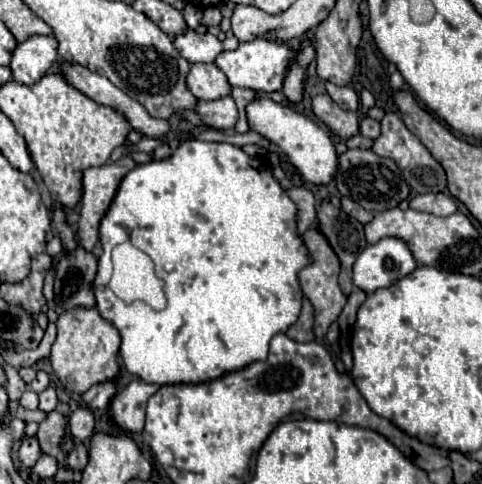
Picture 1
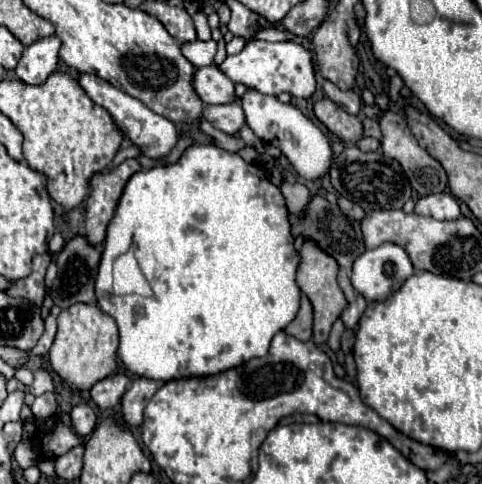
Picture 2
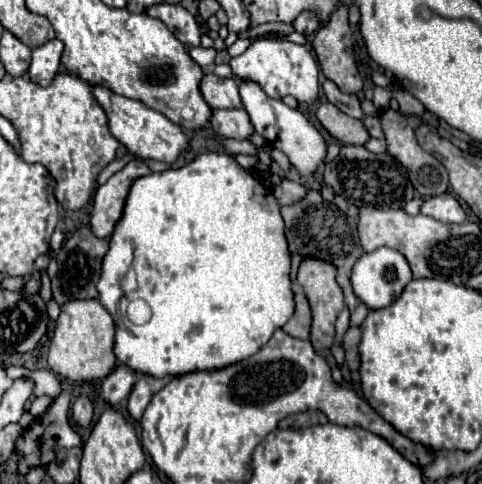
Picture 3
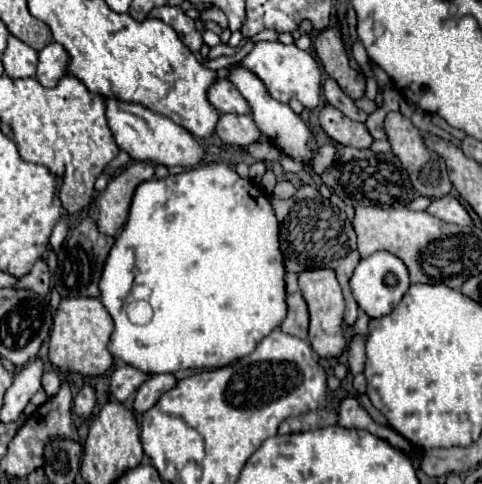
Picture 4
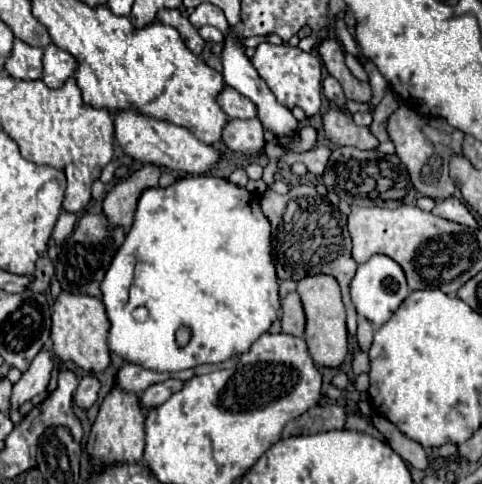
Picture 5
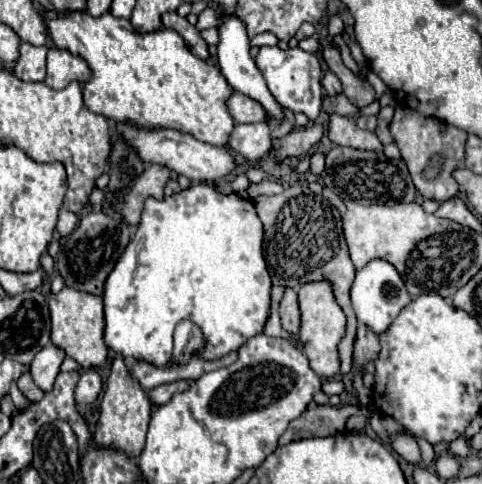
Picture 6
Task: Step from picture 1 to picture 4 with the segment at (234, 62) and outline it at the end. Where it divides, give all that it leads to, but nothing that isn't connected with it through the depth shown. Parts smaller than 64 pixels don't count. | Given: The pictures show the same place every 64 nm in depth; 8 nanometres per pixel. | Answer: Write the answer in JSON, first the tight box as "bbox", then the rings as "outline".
{"bbox":[240,42,320,110],"outline":[[[256,42],[250,54],[240,60],[242,68],[254,72],[266,86],[272,98],[278,102],[288,102],[290,98],[298,98],[308,110],[316,108],[320,102],[320,66],[312,58],[310,52],[296,48],[296,44],[280,44],[280,42]]]}

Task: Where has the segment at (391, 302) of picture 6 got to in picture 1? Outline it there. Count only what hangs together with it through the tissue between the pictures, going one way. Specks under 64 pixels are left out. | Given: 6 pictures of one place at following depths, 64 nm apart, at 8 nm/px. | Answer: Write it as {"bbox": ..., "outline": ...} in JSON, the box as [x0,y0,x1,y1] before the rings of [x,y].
{"bbox":[354,238,416,292],"outline":[[[382,238],[376,244],[368,244],[364,252],[354,262],[354,284],[364,292],[374,292],[378,288],[386,288],[396,284],[400,278],[408,276],[416,268],[416,260],[410,248],[400,238]]]}

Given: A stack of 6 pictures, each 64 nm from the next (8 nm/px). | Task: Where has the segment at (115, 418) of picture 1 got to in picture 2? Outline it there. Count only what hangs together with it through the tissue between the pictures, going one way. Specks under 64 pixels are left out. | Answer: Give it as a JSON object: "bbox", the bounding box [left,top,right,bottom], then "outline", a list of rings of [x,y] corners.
{"bbox":[120,378,162,428],"outline":[[[134,378],[134,382],[130,384],[130,388],[124,392],[122,400],[120,400],[120,412],[122,418],[128,426],[138,428],[144,420],[144,408],[148,404],[148,390],[150,390],[150,398],[156,394],[156,390],[162,388],[162,382],[156,380],[148,380],[148,378]]]}

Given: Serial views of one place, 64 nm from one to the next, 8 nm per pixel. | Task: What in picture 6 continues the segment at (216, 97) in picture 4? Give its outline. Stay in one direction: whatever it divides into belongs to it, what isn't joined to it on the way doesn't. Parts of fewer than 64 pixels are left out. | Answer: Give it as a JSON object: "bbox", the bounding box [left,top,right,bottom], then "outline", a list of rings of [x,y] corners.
{"bbox":[226,92,266,124],"outline":[[[232,92],[230,98],[226,100],[226,106],[228,106],[228,112],[232,114],[232,118],[240,124],[264,122],[266,120],[264,108],[256,100],[252,100],[252,98],[248,98],[240,92]]]}

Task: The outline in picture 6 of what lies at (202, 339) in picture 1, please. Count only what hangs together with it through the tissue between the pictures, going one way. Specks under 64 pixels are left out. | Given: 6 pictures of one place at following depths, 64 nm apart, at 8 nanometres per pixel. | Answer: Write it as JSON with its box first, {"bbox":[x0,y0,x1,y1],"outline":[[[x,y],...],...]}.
{"bbox":[104,182,272,368],"outline":[[[196,182],[172,196],[164,196],[160,200],[148,198],[144,202],[136,236],[122,252],[116,268],[108,274],[104,284],[104,340],[110,350],[122,354],[124,358],[168,368],[168,364],[174,364],[174,326],[180,320],[192,320],[206,340],[204,348],[200,352],[192,352],[192,356],[218,360],[240,350],[252,336],[264,330],[270,316],[270,292],[272,278],[268,276],[268,266],[264,264],[264,226],[256,216],[252,200],[246,200],[236,192],[224,194],[210,182]]]}

